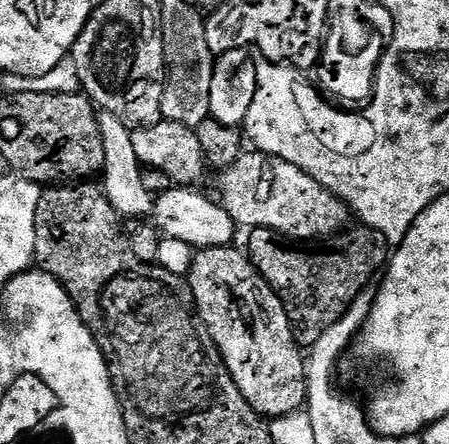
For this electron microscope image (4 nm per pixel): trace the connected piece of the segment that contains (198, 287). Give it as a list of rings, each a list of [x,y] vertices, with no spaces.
[[[230,244],[202,249],[196,253],[187,275],[189,289],[193,292],[193,300],[197,303],[205,329],[209,331],[213,343],[221,349],[223,360],[243,396],[258,414],[269,420],[279,419],[285,414],[300,411],[306,405],[309,396],[307,354],[301,351],[303,346],[295,333],[295,323],[281,295],[257,271],[248,253],[244,249],[236,250],[235,247]]]

